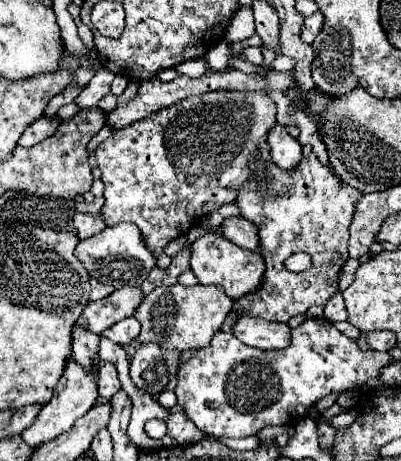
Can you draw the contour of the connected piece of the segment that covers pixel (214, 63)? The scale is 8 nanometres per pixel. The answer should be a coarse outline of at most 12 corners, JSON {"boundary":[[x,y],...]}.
{"boundary":[[218,42],[208,52],[208,66],[228,68],[228,42]]}

